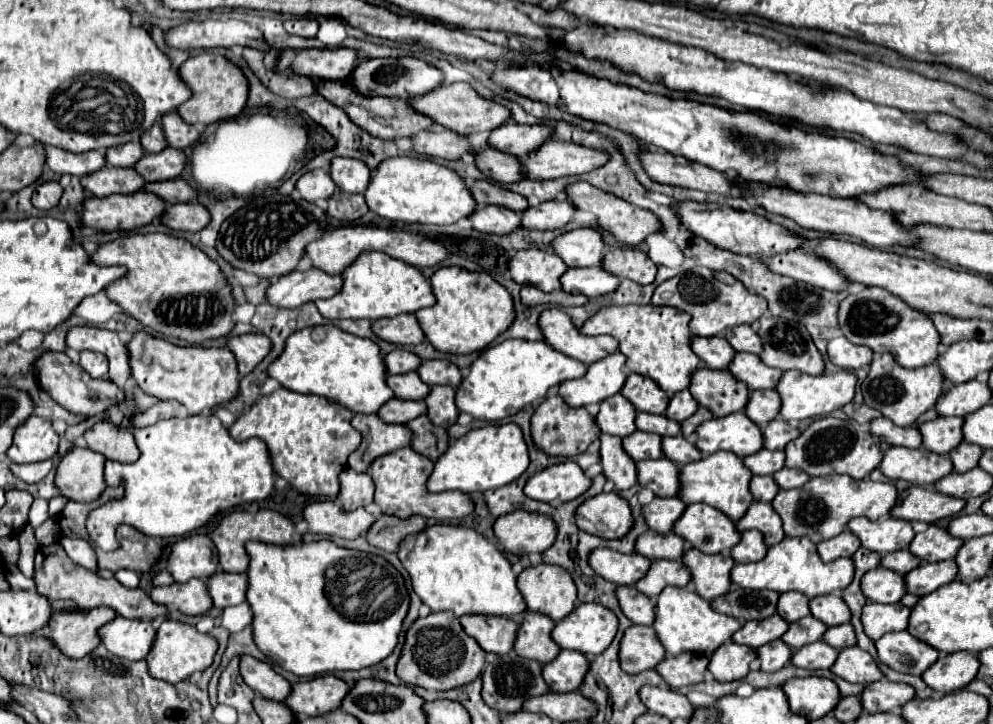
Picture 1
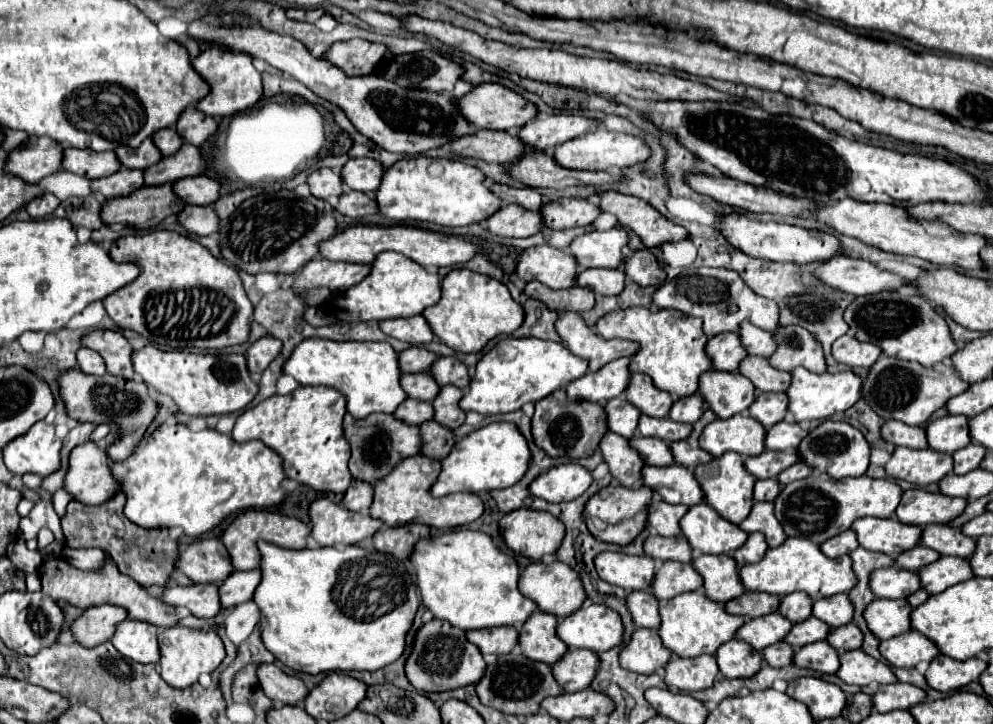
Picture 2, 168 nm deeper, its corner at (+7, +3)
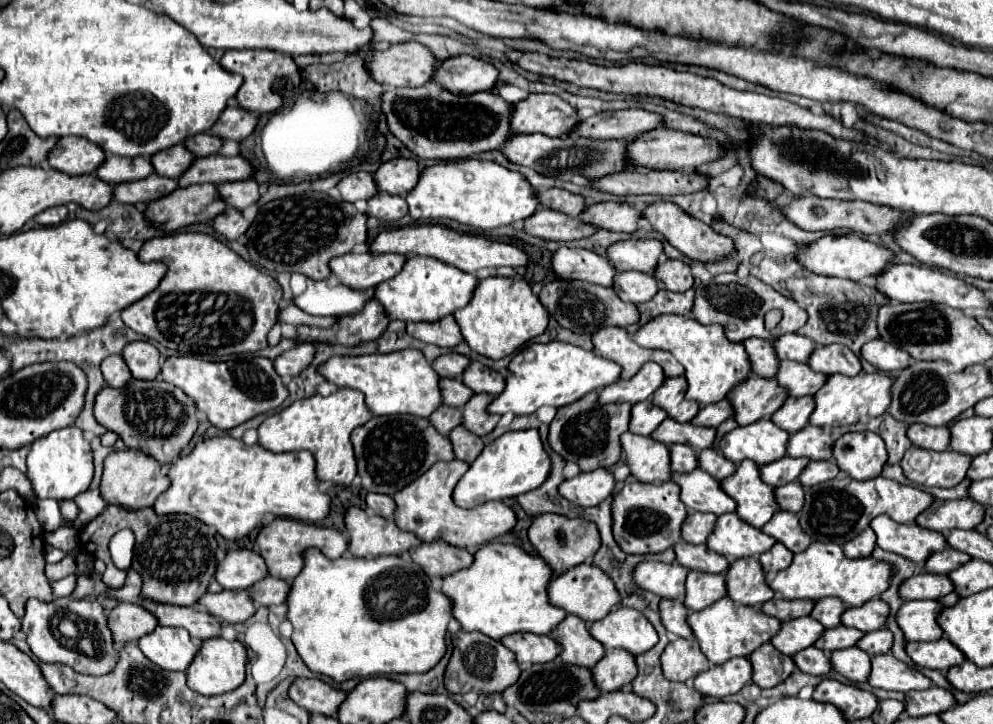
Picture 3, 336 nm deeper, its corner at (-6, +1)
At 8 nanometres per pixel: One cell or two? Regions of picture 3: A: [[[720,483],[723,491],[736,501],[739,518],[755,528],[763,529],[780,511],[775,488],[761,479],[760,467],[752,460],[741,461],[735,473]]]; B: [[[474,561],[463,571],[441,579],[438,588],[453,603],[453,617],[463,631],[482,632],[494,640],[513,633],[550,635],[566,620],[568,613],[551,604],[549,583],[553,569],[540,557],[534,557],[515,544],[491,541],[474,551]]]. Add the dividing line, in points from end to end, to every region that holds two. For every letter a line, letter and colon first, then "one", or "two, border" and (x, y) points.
A: one
B: one

